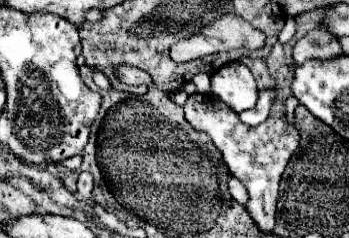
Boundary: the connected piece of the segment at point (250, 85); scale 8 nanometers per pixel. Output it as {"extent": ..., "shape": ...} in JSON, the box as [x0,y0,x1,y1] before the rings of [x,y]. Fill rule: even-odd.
{"extent":[210,61,258,113],"shape":[[[240,61],[228,63],[220,67],[216,73],[212,73],[210,85],[212,85],[210,93],[224,101],[236,113],[242,113],[256,105],[258,99],[256,81],[250,69]]]}

